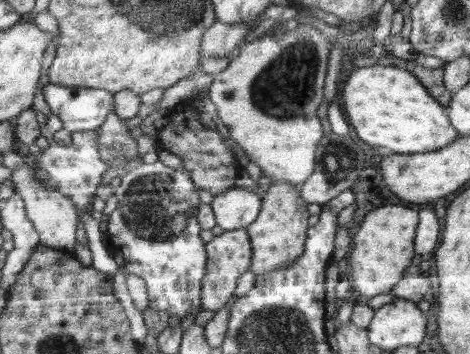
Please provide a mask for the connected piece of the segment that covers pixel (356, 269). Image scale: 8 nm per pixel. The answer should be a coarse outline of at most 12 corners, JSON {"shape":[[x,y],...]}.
{"shape":[[370,211],[347,255],[353,294],[404,279],[418,211]]}

